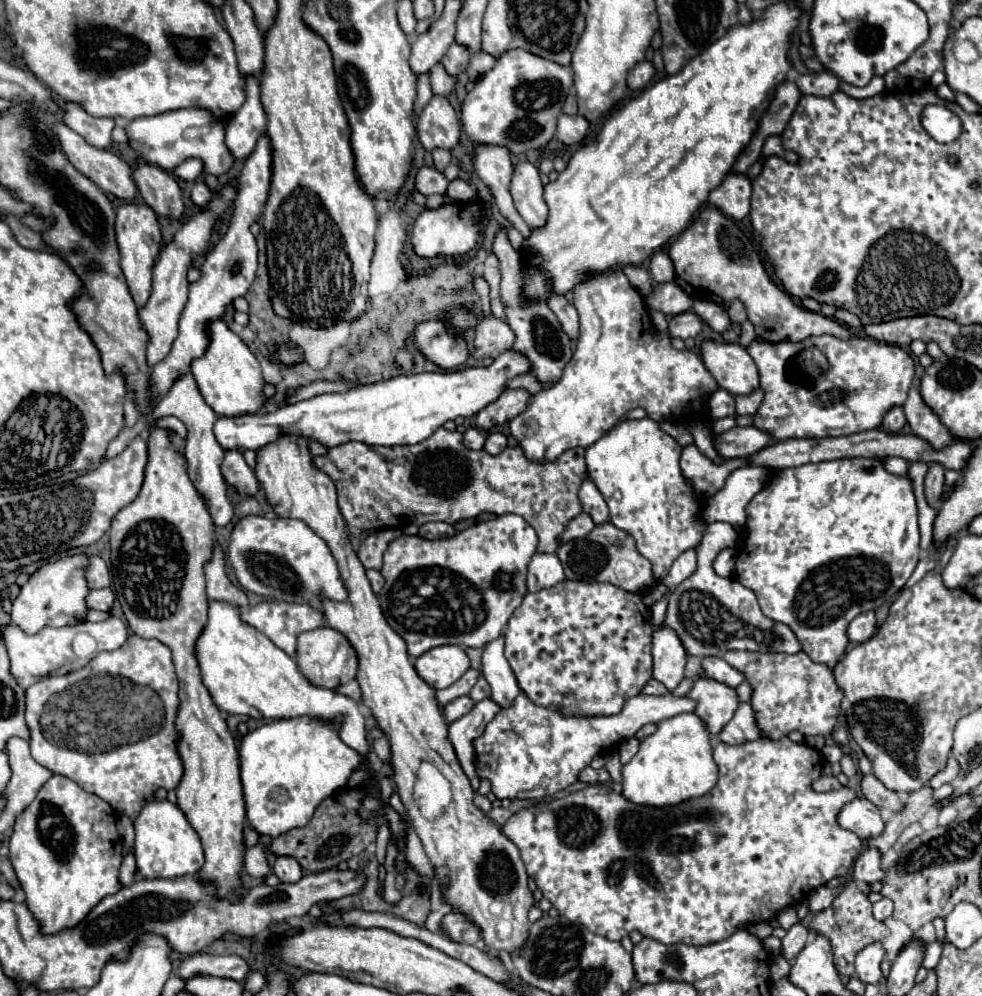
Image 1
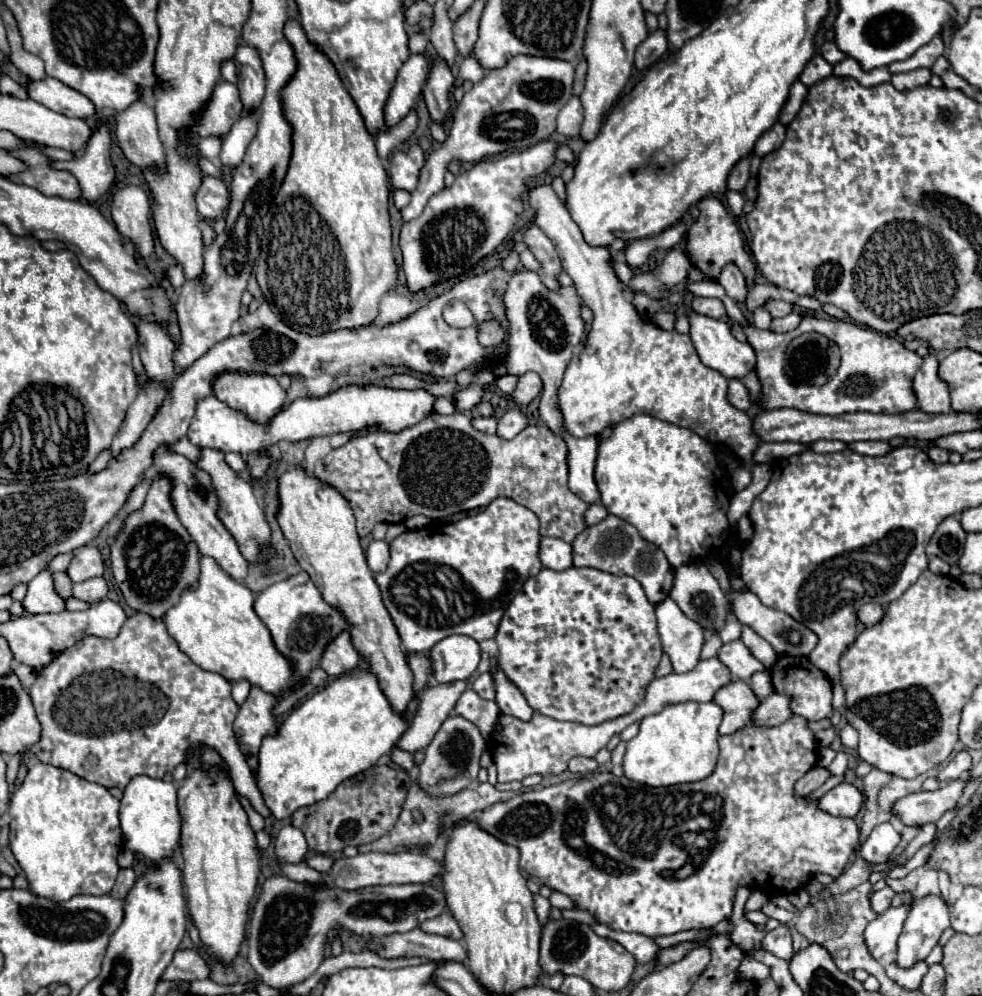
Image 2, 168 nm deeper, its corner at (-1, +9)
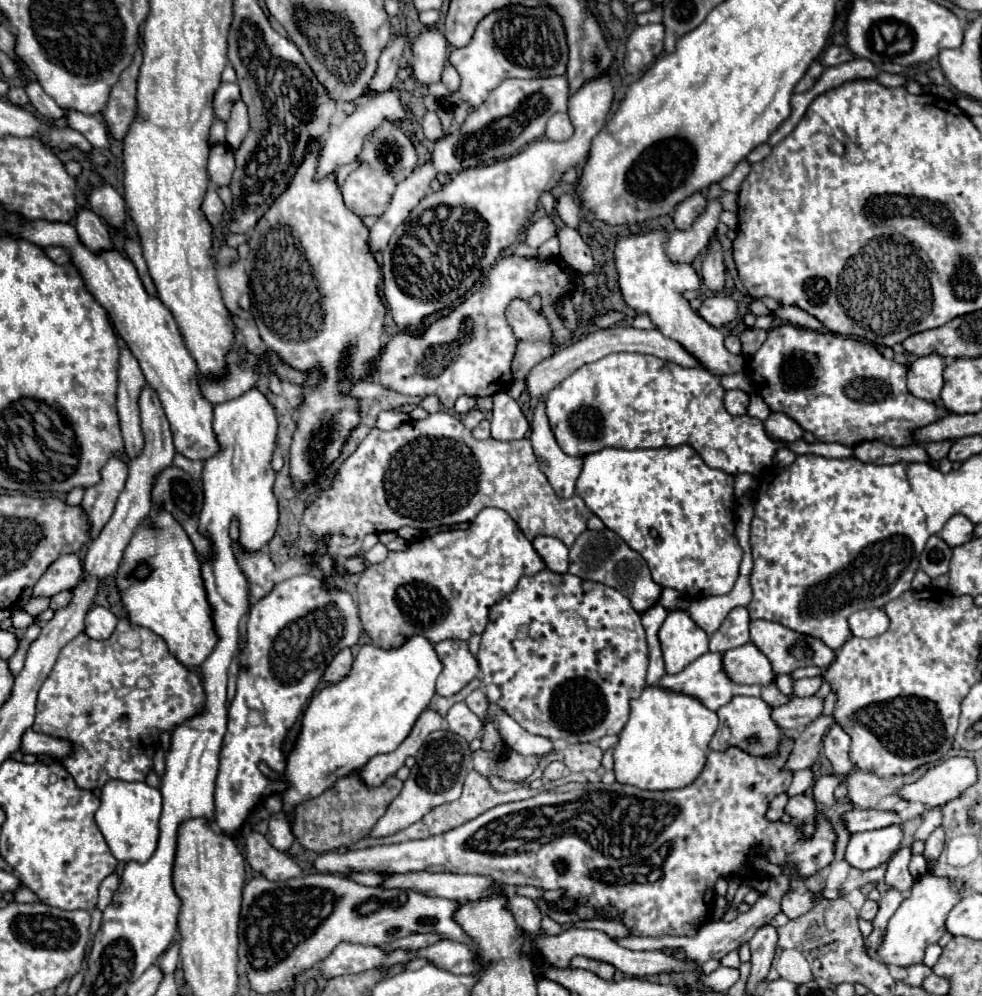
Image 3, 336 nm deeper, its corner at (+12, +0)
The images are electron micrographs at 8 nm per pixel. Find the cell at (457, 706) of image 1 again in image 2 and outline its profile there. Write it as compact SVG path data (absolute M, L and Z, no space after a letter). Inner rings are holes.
M467 688L455 704L455 714L459 714L459 716L471 720L473 724L477 724L481 734L485 738L489 738L491 732L493 732L493 724L499 716L499 708L497 708L497 702L483 700L483 698L477 696L477 692Z

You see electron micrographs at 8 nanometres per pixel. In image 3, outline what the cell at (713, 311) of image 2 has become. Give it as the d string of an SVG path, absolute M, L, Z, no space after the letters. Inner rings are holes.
M708 297L704 299L702 307L698 309L698 313L714 327L722 327L732 323L738 317L738 303L732 297Z

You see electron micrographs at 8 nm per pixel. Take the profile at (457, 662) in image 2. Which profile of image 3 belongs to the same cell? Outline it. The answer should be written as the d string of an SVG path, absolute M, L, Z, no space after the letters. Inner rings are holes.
M448 639L436 643L436 653L444 663L444 671L438 677L436 693L442 697L456 695L474 677L478 677L480 667L476 657L470 653L468 643L460 639Z

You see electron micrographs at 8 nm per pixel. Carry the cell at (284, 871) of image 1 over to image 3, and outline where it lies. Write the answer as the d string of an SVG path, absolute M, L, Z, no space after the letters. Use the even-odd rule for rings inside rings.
M270 795L264 801L264 807L268 809L268 833L266 839L272 847L278 851L288 851L290 845L294 843L294 833L292 833L292 823L288 811L282 807L282 797L280 795Z

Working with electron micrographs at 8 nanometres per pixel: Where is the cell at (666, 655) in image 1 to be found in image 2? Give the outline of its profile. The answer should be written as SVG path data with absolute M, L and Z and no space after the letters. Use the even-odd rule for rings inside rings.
M669 596L655 604L655 612L663 652L669 656L673 672L683 674L693 670L703 646L703 628L689 620Z

